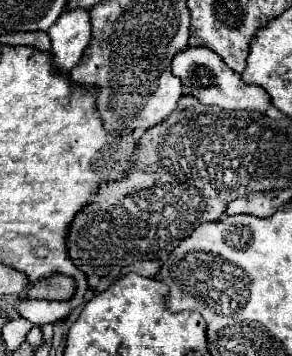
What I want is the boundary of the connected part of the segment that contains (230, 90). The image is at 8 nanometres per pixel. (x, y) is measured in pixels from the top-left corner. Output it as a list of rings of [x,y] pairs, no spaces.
[[[186,47],[172,59],[172,73],[182,81],[184,93],[194,95],[200,103],[220,105],[224,109],[252,109],[264,113],[270,107],[270,97],[260,85],[248,85],[238,73],[232,73],[224,61],[206,47]]]

